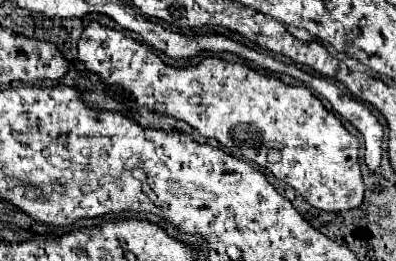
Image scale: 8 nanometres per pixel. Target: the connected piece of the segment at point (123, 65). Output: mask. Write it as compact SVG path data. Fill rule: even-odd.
M97 21L89 23L79 39L79 61L87 71L95 73L107 87L121 87L129 91L137 105L147 109L161 107L161 113L189 123L199 135L217 139L223 147L241 155L245 161L269 169L277 179L297 189L313 207L323 211L349 211L363 201L365 185L359 171L359 139L351 135L343 123L323 107L323 103L309 93L307 87L291 87L275 77L261 75L247 65L227 63L223 59L203 59L197 67L175 69L165 65L153 49L125 37L121 31L101 27ZM245 127L245 133L233 133Z

